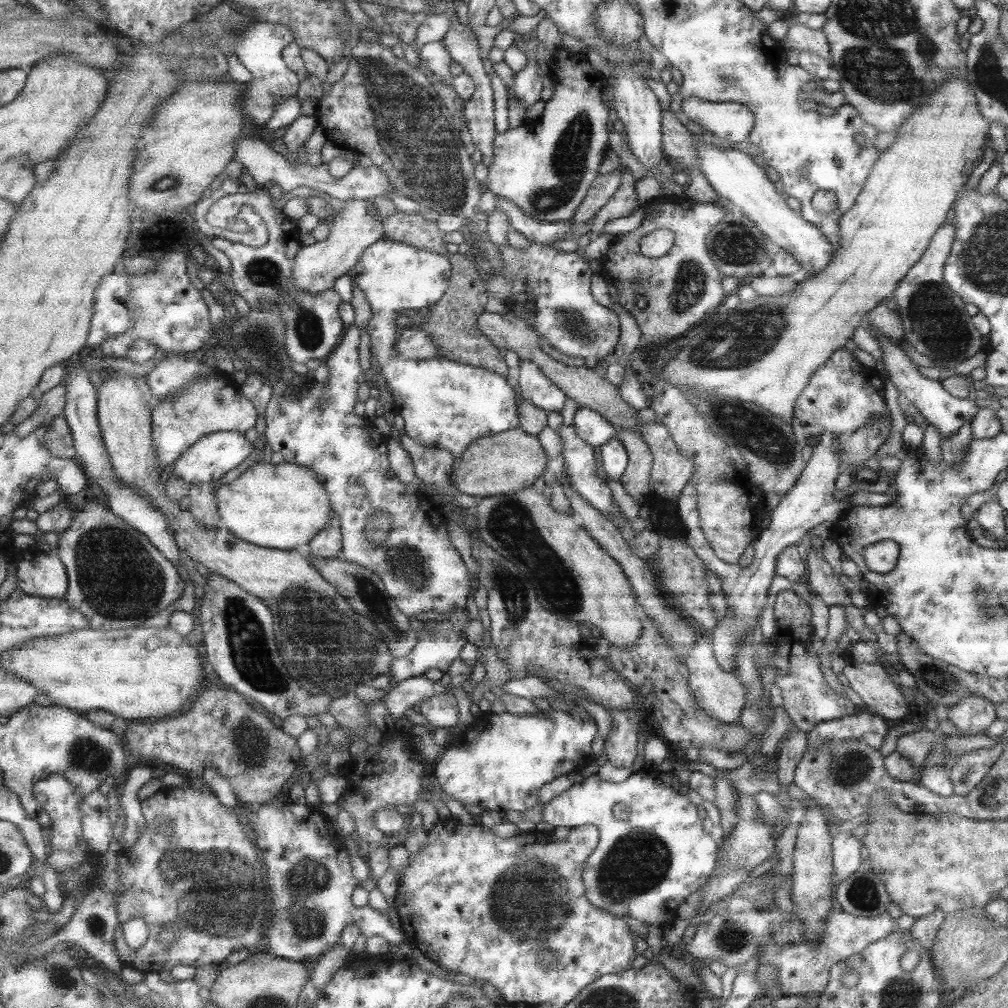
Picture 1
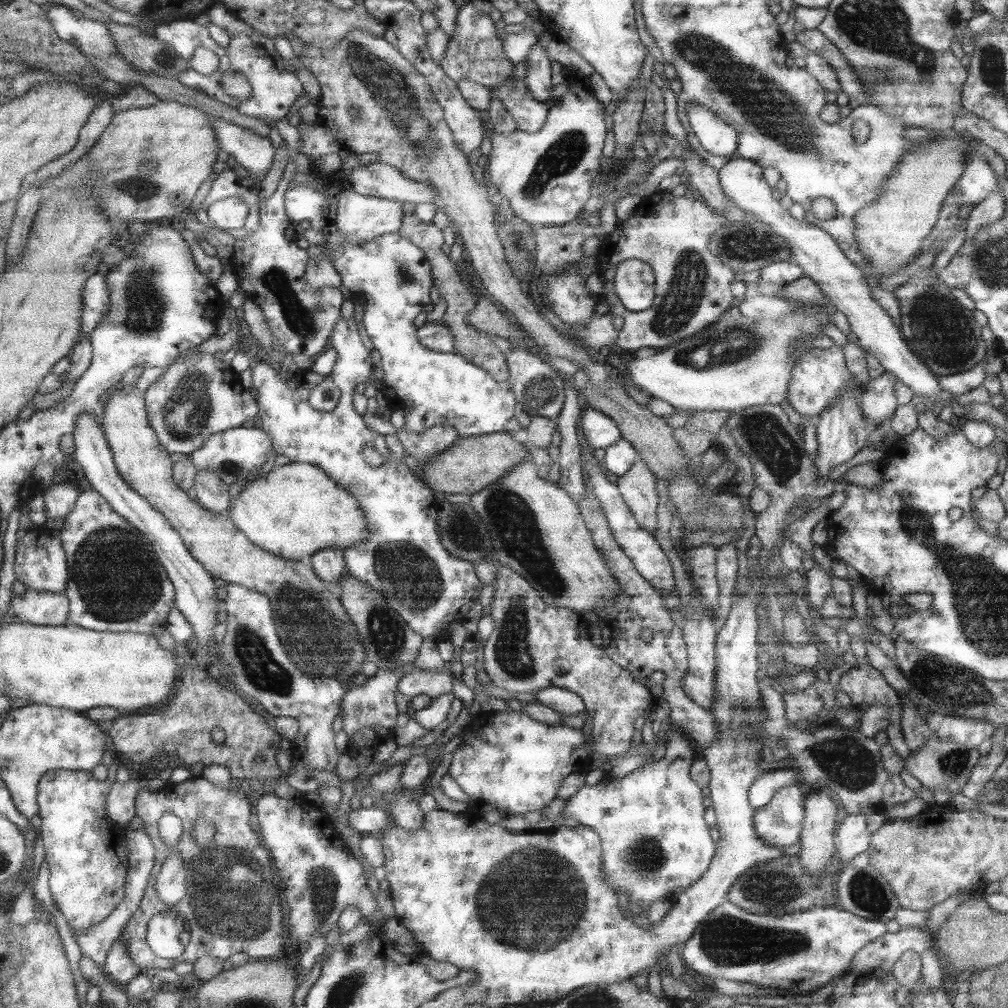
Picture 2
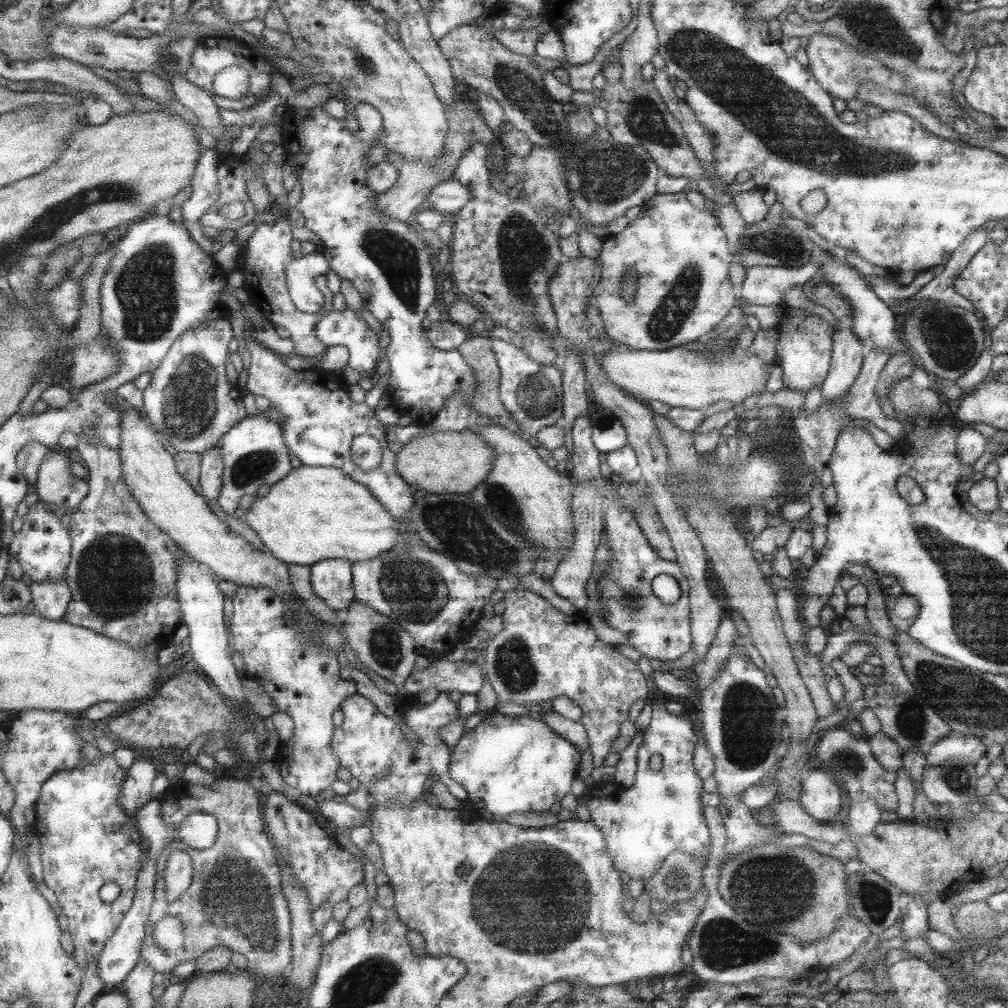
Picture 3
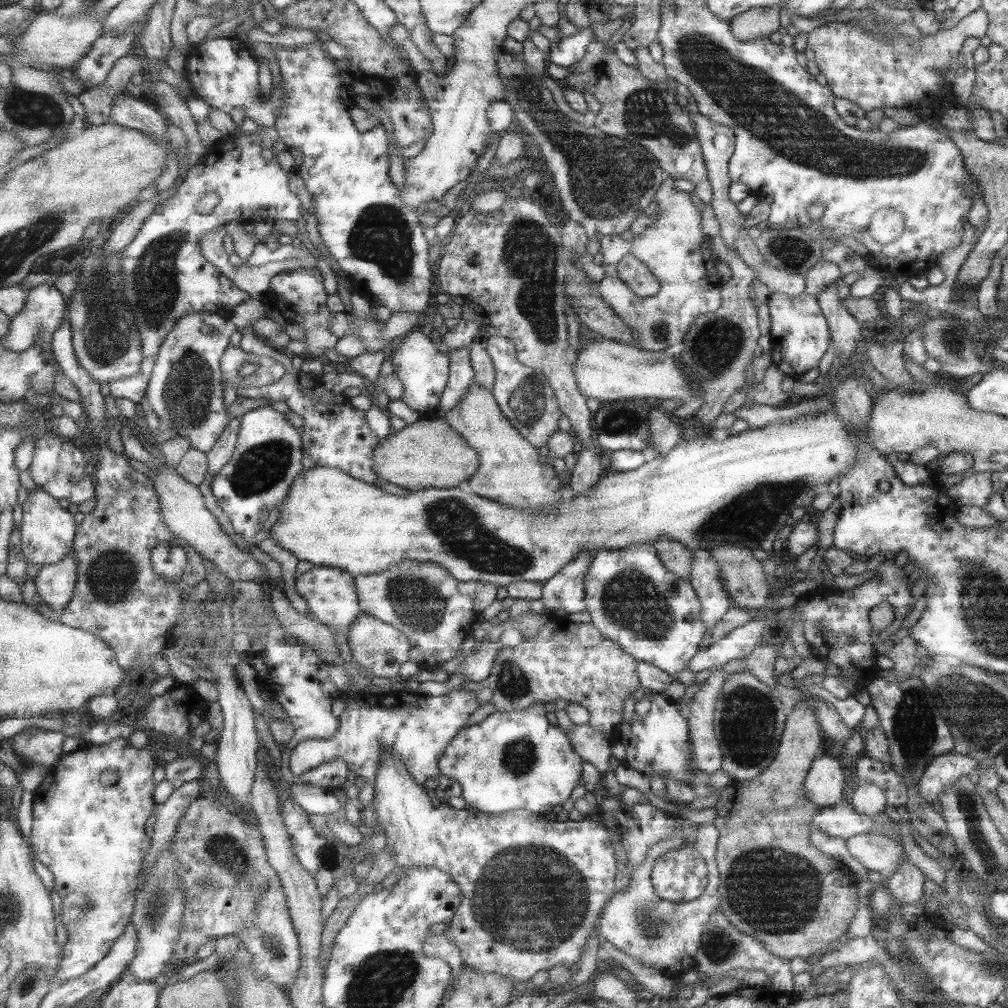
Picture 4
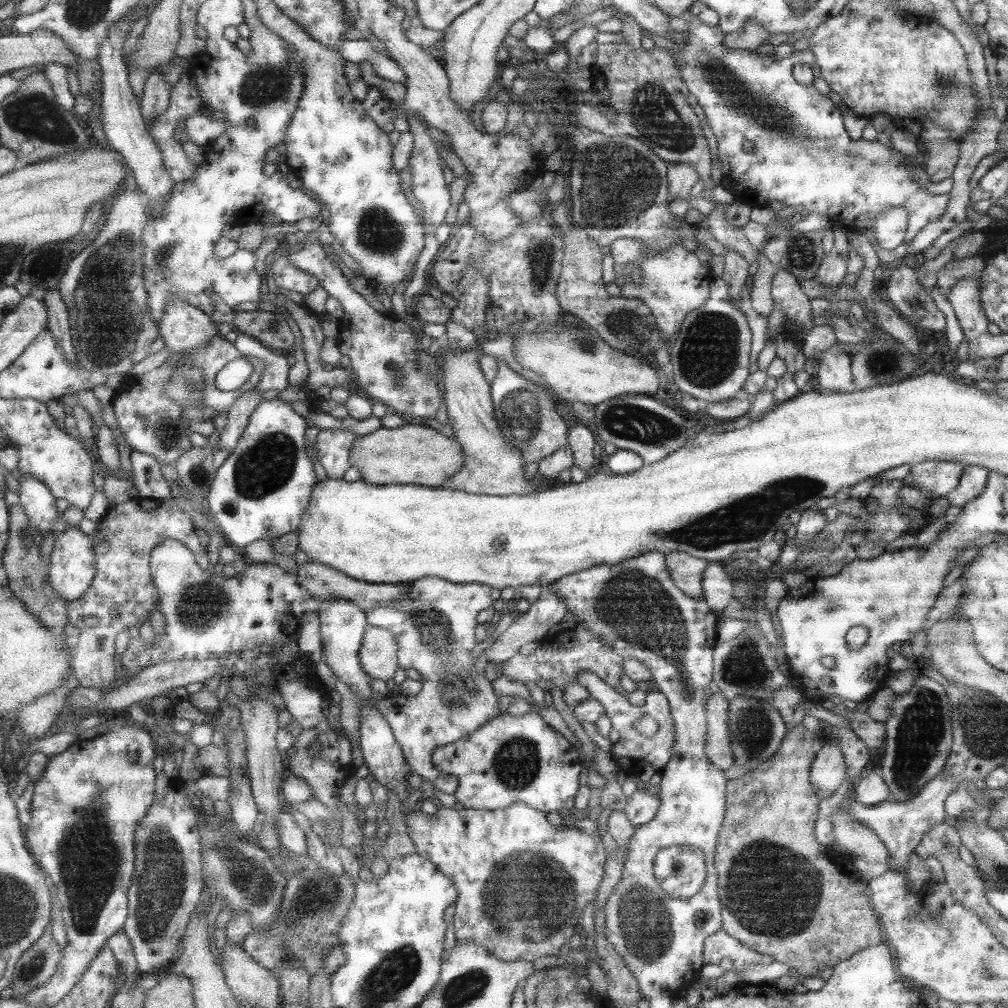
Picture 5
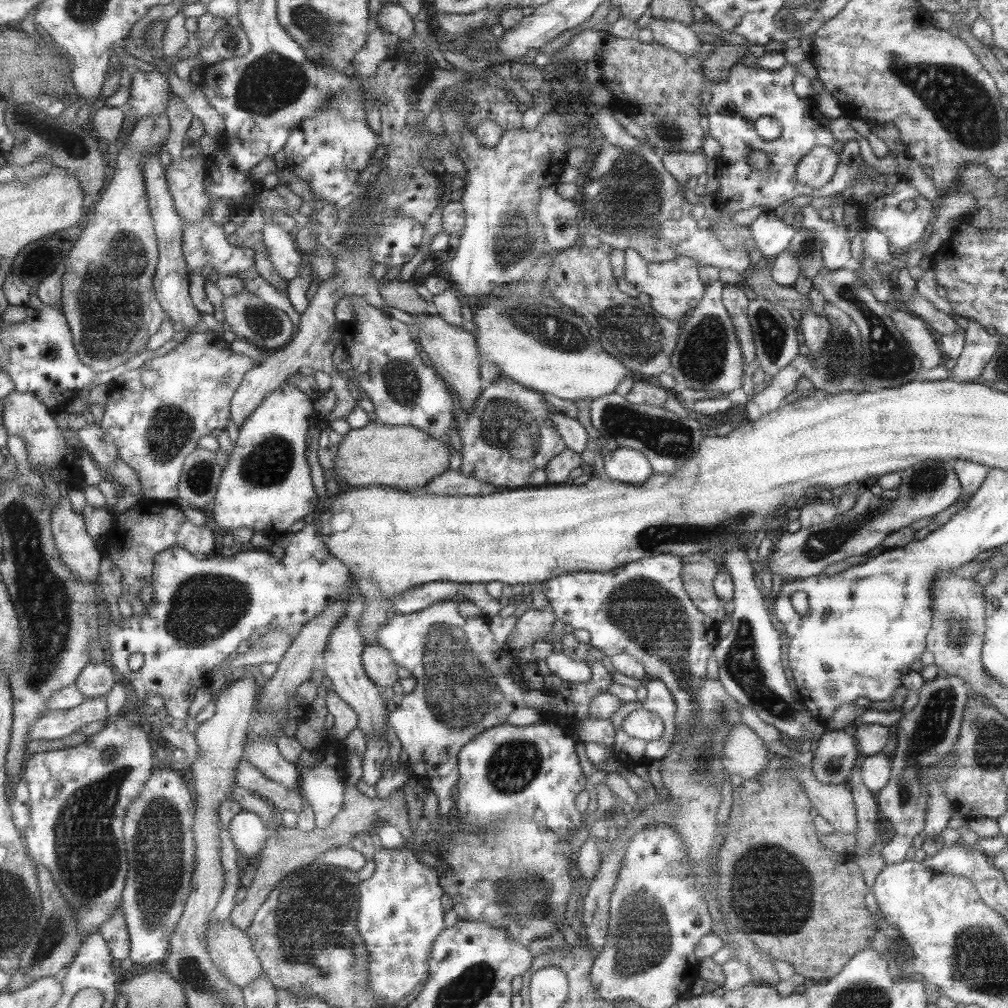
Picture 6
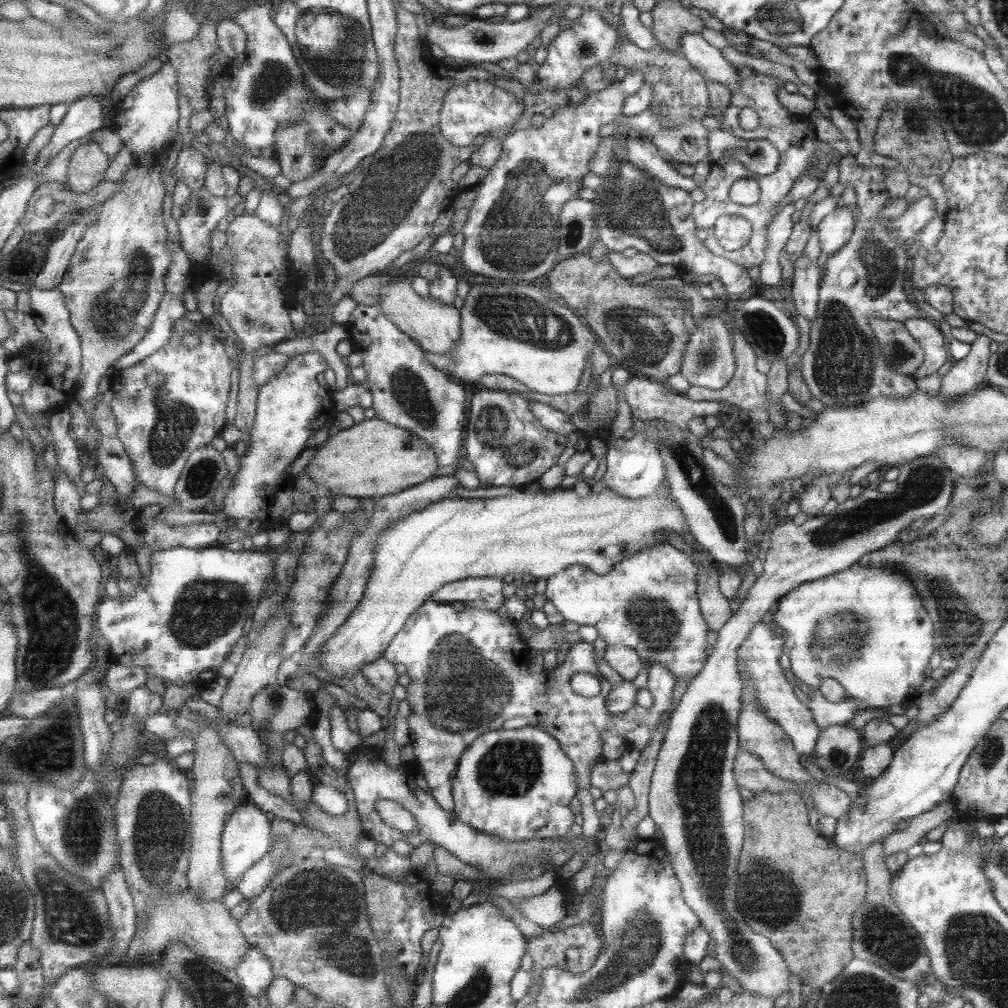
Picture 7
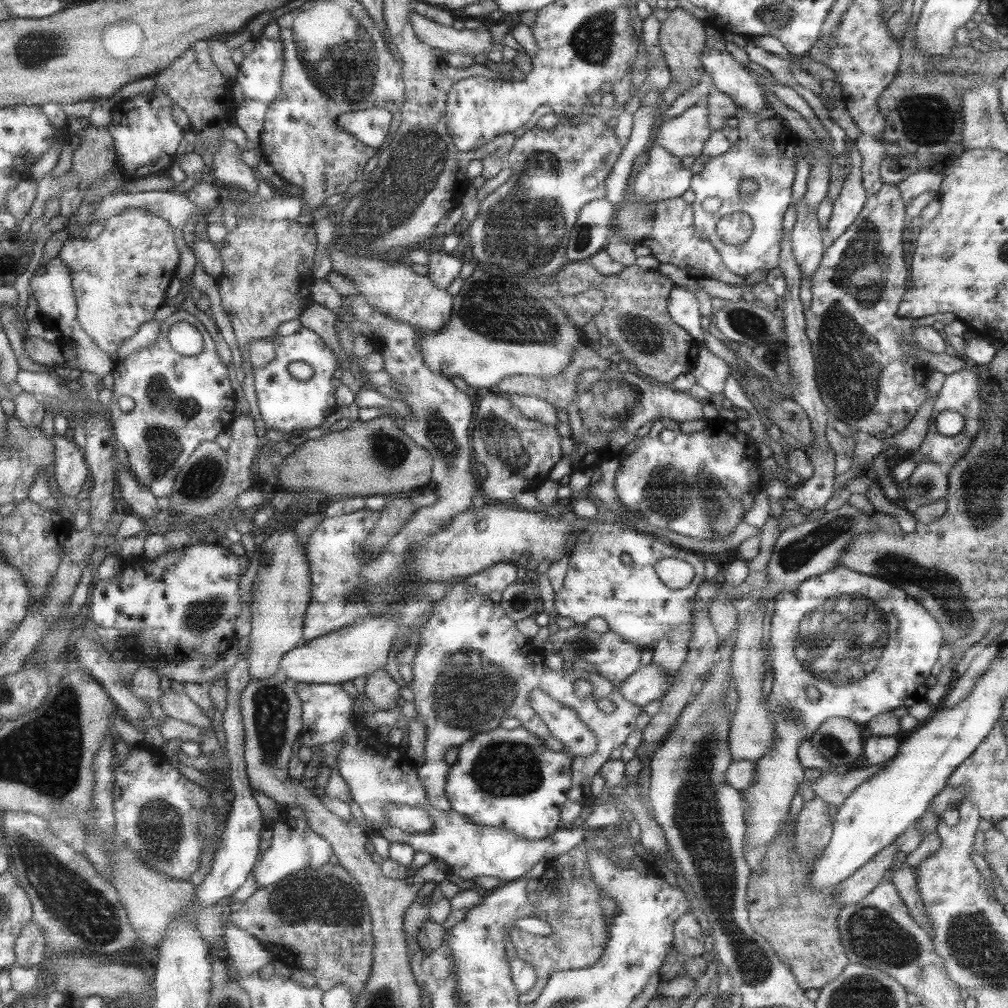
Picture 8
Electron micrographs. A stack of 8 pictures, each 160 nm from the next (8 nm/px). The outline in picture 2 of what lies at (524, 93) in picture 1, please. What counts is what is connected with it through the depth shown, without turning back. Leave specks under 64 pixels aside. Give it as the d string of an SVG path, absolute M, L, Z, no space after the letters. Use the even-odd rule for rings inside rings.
M537 42L531 45L530 51L526 56L527 70L525 70L525 83L529 96L537 102L545 102L549 99L551 90L550 63L544 48Z

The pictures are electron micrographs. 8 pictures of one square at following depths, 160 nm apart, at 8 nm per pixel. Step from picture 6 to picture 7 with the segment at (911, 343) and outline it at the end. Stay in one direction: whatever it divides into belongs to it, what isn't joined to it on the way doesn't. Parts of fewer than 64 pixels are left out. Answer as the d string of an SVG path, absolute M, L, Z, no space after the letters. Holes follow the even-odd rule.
M911 318L902 323L905 331L921 347L923 362L917 367L912 378L923 378L927 374L936 373L940 366L948 360L947 340L937 328L937 324L925 318Z

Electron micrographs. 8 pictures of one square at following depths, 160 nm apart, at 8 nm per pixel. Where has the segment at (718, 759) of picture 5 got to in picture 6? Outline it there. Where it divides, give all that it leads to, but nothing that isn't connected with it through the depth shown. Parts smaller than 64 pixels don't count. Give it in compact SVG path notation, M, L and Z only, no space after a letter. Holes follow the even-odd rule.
M735 723L734 727L728 730L725 748L721 754L721 767L725 776L736 775L743 781L757 779L768 758L769 753L761 738L747 725Z

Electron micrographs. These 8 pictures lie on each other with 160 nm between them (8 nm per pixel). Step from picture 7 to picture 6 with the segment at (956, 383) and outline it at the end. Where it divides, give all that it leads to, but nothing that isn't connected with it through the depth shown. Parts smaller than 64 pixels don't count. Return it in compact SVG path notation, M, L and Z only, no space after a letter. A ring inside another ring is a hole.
M968 320L962 334L964 336L963 349L956 358L954 367L950 370L949 378L960 383L976 382L981 369L993 356L997 346L1004 338L990 336L973 320Z

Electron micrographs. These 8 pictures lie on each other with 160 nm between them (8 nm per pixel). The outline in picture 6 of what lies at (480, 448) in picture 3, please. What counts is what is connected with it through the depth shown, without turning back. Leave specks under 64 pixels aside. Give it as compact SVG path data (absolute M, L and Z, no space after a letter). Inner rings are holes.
M371 422L344 435L335 464L337 475L344 478L346 487L384 486L415 492L450 470L452 453L448 442L432 437L423 429Z

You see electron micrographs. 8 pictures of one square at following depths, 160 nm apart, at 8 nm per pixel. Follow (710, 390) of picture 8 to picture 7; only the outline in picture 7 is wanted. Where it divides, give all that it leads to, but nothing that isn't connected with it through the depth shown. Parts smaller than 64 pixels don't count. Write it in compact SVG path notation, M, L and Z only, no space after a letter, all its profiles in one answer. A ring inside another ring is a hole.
M711 309L708 314L700 320L697 320L694 331L690 331L689 340L687 340L687 346L684 347L680 363L679 374L687 380L689 386L699 386L701 388L708 388L709 390L719 390L722 386L727 384L727 381L732 377L734 373L734 355L732 354L731 347L731 332L727 331L725 324L721 318L712 315Z

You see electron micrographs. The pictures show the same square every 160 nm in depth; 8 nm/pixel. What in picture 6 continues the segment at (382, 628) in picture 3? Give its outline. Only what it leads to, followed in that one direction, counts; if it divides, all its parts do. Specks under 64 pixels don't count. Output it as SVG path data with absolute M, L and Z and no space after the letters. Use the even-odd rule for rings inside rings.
M367 645L363 653L363 662L367 674L384 688L391 687L399 679L399 665L395 664L391 651L383 645Z

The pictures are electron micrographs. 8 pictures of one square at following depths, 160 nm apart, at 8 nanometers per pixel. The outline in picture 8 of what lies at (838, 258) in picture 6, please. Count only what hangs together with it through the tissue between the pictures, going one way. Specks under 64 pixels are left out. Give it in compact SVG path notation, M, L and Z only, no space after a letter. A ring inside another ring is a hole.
M852 145L845 154L844 161L851 165L851 169L842 182L838 197L831 204L831 214L824 228L824 233L829 233L829 236L834 239L841 236L853 222L867 196L861 184L860 154L855 145Z

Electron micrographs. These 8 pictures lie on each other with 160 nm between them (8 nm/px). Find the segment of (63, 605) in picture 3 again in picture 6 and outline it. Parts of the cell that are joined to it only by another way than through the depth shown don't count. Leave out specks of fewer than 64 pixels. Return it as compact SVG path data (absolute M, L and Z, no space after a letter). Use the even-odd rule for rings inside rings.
M61 497L58 503L53 506L53 509L52 532L54 533L55 545L59 548L59 555L62 556L63 562L81 582L98 582L104 554L99 552L95 539L89 536L84 515L77 514L73 510L68 497Z

